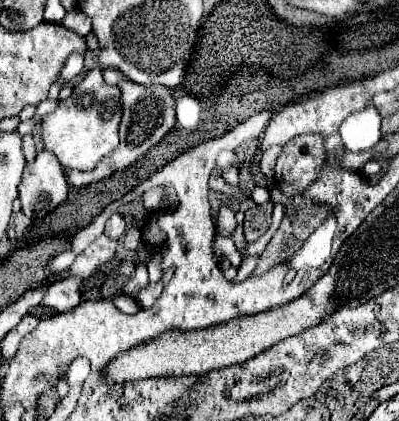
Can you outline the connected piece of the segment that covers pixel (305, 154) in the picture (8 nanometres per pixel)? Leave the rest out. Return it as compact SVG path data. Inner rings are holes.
M303 135L289 141L275 165L275 181L279 189L287 197L303 195L303 191L317 179L325 157L327 153L319 135Z

